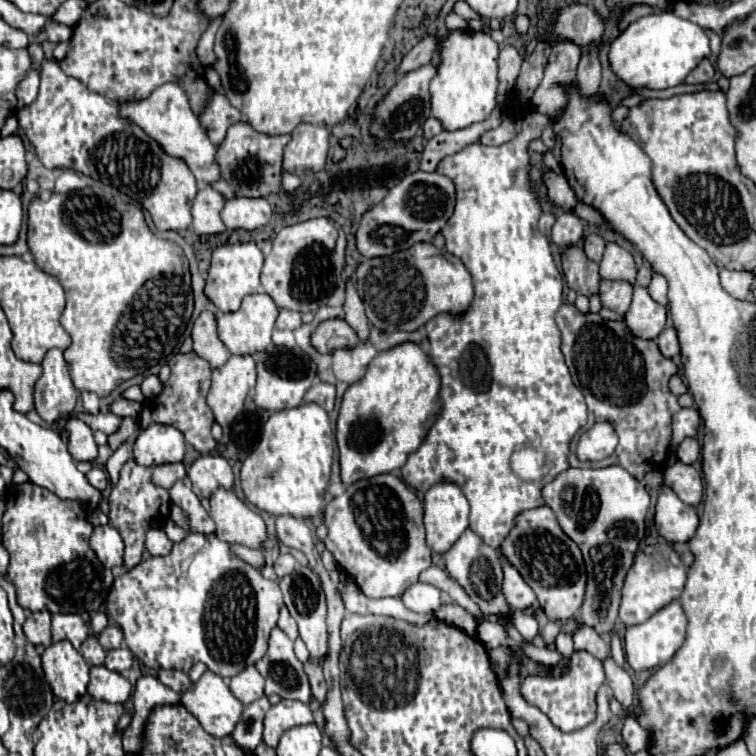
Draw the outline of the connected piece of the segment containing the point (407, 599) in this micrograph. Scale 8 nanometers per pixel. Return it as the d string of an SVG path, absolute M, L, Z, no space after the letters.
M417 582L417 584L409 586L401 600L409 610L421 612L421 614L435 612L443 604L441 602L441 590L431 586L431 584L423 584L423 582Z

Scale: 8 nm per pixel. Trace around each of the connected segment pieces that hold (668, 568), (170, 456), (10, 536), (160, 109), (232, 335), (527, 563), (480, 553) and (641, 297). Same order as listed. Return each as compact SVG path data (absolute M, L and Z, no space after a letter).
M659 542L655 546L643 546L637 552L637 556L634 552L625 574L627 574L627 578L623 577L625 586L622 582L620 587L620 592L623 588L623 600L619 599L621 604L619 616L625 626L635 626L649 620L659 608L681 596L686 583L687 569L683 566L680 556L673 550L673 546L669 546L667 542Z
M151 424L145 428L133 446L133 458L141 466L159 466L169 462L181 462L185 456L183 434L169 424Z
M33 482L11 484L5 502L3 546L11 556L7 576L17 588L17 602L31 612L45 608L51 614L99 610L115 578L89 546L93 526L87 520L87 510L79 502L61 500Z
M167 82L161 88L155 88L147 98L117 102L117 110L119 110L121 118L131 120L141 130L145 130L145 134L151 136L169 156L181 158L189 166L189 170L193 172L197 182L213 184L215 180L219 180L219 168L215 164L217 146L213 146L209 142L205 130L201 128L197 116L193 114L191 106L189 106L185 90L179 84Z
M249 294L249 296L245 296L245 300L243 300L243 304L237 312L223 314L217 320L219 340L227 346L227 350L231 354L237 354L237 356L263 352L271 344L271 332L275 328L277 314L279 314L279 308L273 304L271 296L267 296L267 294Z
M549 506L521 510L513 520L513 528L509 530L507 538L501 544L501 554L531 586L549 620L567 622L577 616L587 582L585 564L581 558L581 550L561 530Z
M467 528L461 534L461 538L443 554L443 560L445 560L445 568L449 576L453 576L463 586L463 590L469 594L469 598L479 604L481 612L493 612L493 614L509 612L509 604L505 602L503 592L501 592L503 566L501 566L499 554L495 548L485 544L471 528Z
M635 286L633 304L625 314L625 324L629 330L643 340L655 340L667 322L667 308L655 302L647 288Z

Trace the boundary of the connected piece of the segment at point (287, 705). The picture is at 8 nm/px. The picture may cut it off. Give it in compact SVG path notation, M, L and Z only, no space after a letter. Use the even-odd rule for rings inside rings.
M281 700L279 704L271 706L265 716L263 742L271 748L277 748L279 738L285 730L299 724L309 724L309 722L313 722L313 712L309 704L299 700Z

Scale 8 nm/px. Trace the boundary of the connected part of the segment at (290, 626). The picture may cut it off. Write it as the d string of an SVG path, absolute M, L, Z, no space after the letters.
M281 608L281 616L279 616L279 622L277 622L277 626L291 638L291 640L295 640L297 636L299 636L299 630L297 630L297 622L291 618L291 614L289 614L289 610L287 608Z

